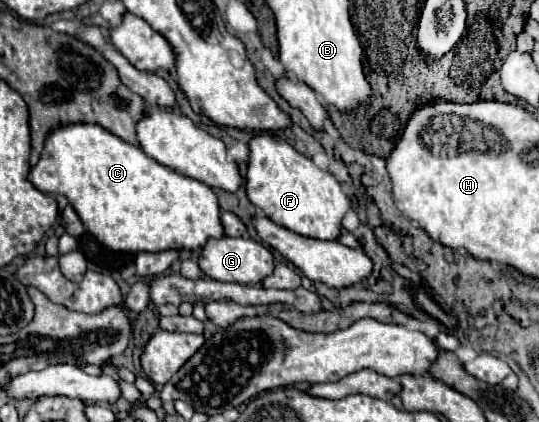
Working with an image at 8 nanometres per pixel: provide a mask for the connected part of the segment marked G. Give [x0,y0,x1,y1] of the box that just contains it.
[199,236,275,284]

